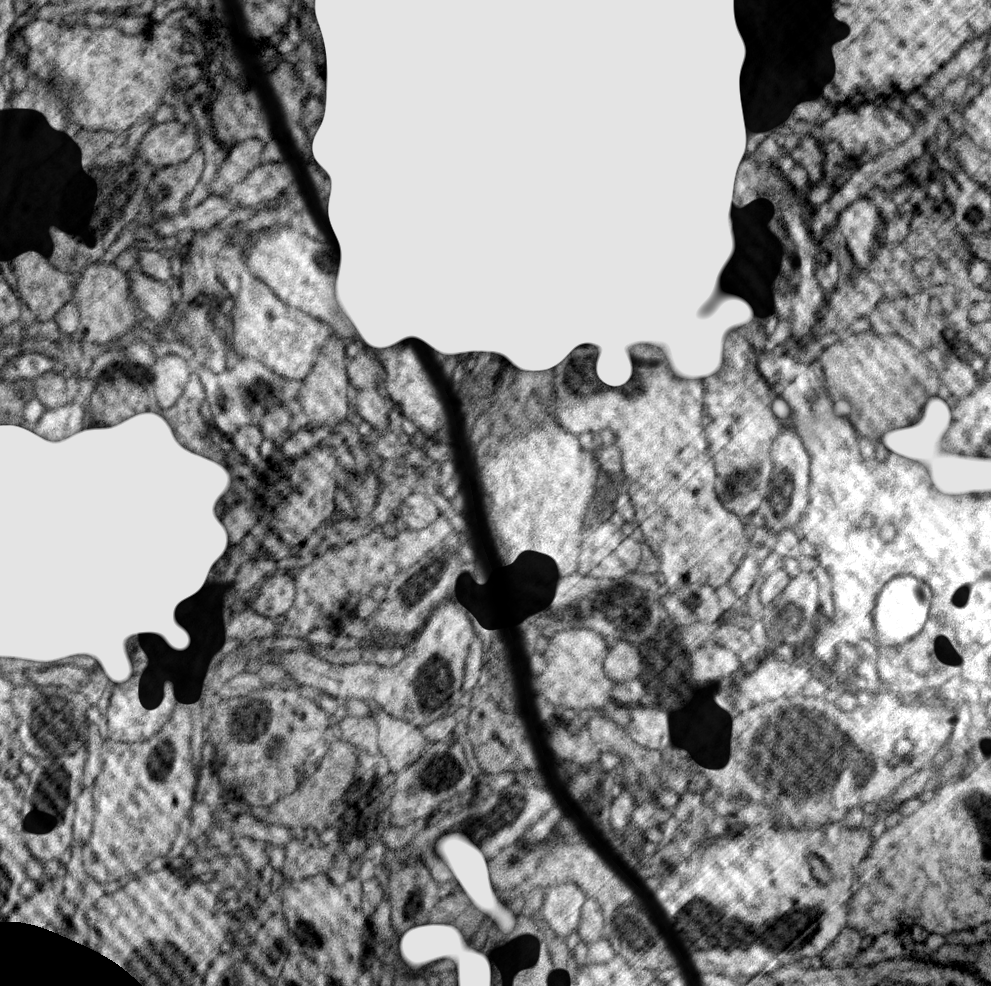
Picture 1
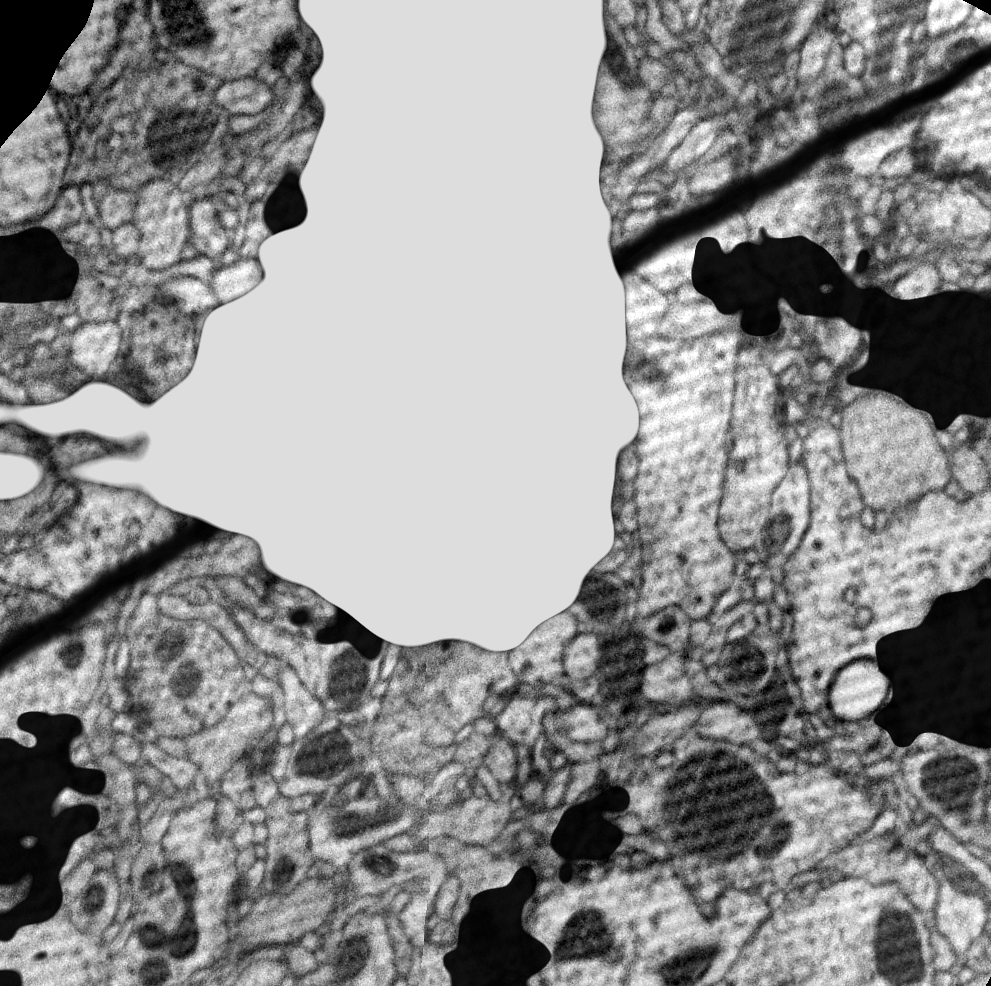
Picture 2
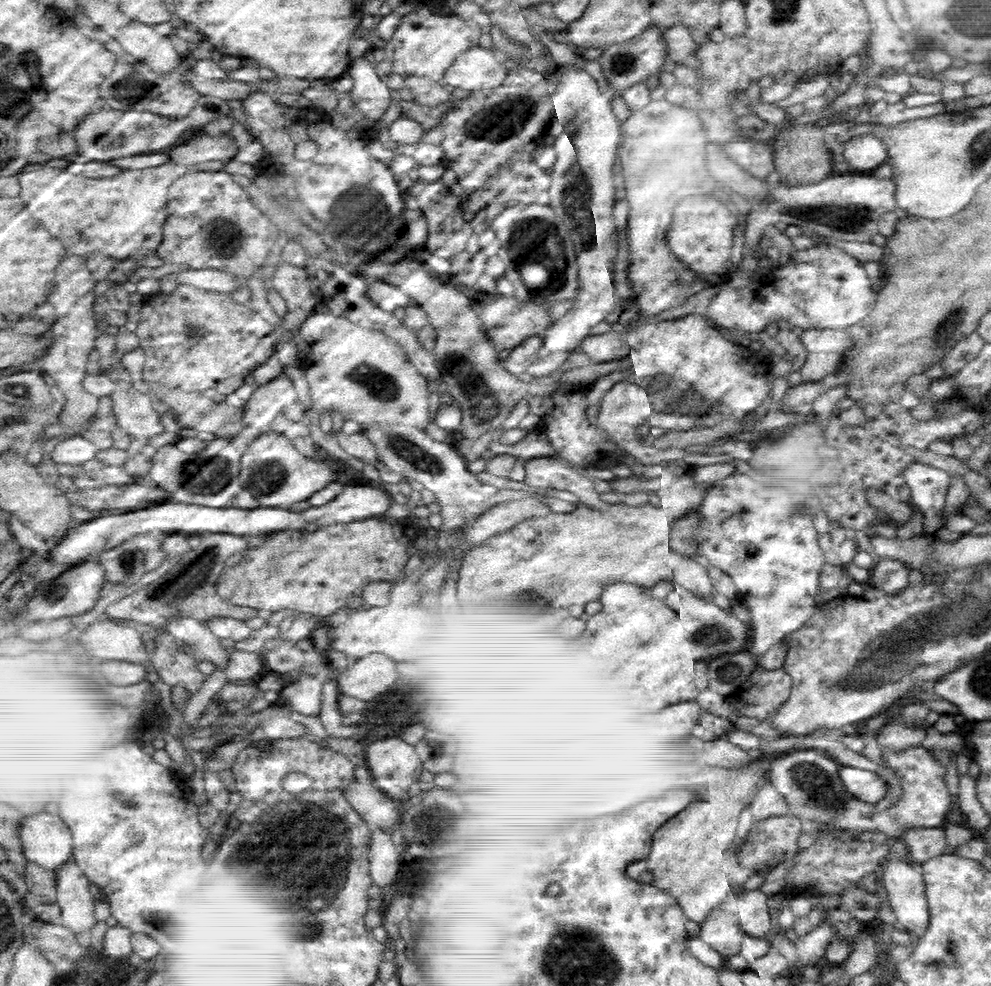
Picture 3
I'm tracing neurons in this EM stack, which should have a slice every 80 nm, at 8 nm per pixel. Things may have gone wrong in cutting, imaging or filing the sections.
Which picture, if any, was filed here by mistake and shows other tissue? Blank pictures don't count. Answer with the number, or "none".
none

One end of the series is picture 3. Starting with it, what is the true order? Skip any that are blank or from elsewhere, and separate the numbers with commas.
3, 2, 1

